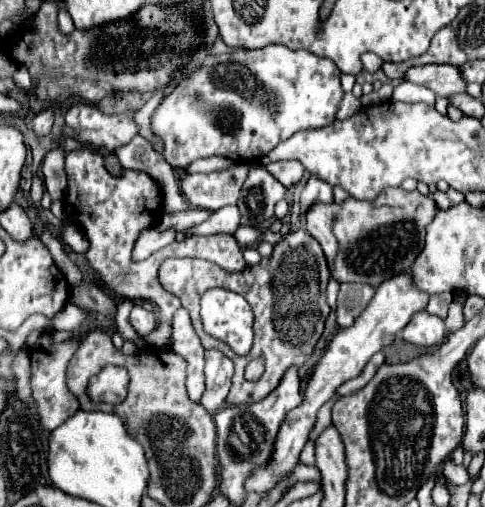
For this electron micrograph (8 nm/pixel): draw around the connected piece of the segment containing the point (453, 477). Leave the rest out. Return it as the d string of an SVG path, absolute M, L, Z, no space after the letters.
M448 460L444 466L442 466L442 472L444 472L444 478L454 482L454 484L464 484L468 480L468 472L466 472L466 466L464 464L454 464L452 460Z

